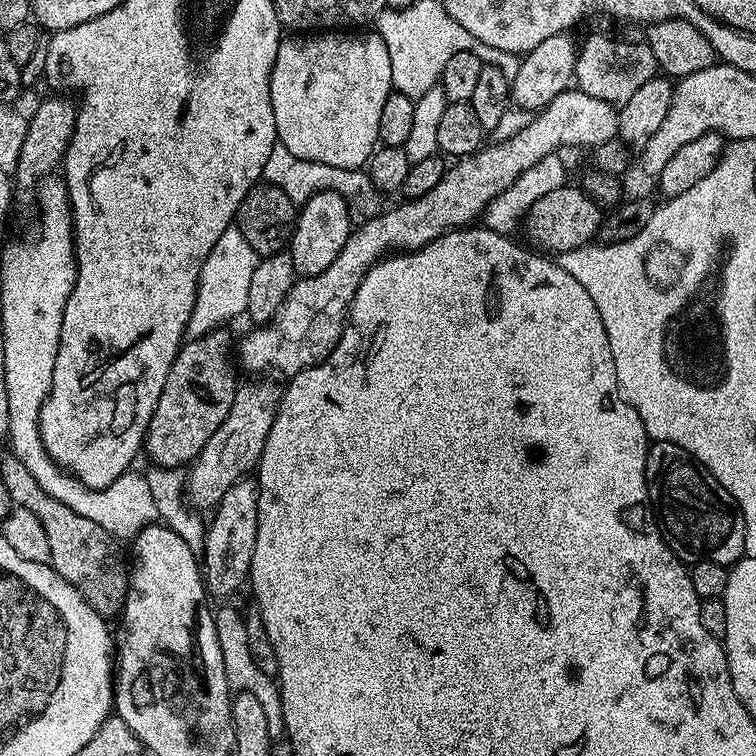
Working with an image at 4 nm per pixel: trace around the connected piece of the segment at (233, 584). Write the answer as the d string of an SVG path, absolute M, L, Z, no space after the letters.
M255 479L240 480L216 505L207 521L204 549L202 551L202 575L209 597L228 596L245 587L252 571L254 542L258 534L258 484Z

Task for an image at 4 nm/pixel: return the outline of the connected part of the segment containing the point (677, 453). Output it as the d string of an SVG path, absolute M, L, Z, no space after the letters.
M655 441L648 449L648 496L664 541L679 560L709 560L731 566L745 555L746 526L734 498L704 471L692 455L674 442Z

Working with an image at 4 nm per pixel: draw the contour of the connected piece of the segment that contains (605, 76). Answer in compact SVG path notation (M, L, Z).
M592 36L579 45L576 53L574 84L579 91L590 94L602 102L624 105L646 82L657 75L658 65L647 43L631 44L628 40L615 40L612 36Z

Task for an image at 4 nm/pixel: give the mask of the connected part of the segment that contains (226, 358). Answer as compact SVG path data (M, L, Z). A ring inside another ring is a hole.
M221 326L205 336L185 339L180 345L170 366L170 374L166 374L162 398L158 398L158 406L154 406L154 414L144 436L143 451L146 456L148 452L155 467L180 470L191 465L206 442L210 442L214 430L226 422L226 414L230 414L230 406L234 406L238 387L237 369L234 367L234 336L232 340L228 330Z

